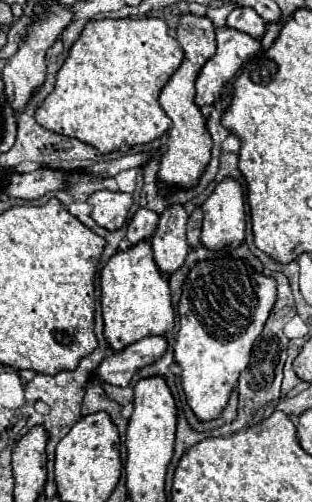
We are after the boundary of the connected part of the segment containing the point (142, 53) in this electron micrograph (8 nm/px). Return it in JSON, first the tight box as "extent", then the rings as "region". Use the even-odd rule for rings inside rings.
{"extent":[35,17,183,153],"region":[[[127,17],[89,21],[81,37],[73,43],[63,67],[57,73],[55,89],[35,111],[35,119],[47,131],[75,137],[97,147],[101,153],[121,145],[143,145],[159,139],[171,127],[171,119],[159,105],[159,93],[183,61],[183,49],[169,35],[167,23],[157,17]]]}

